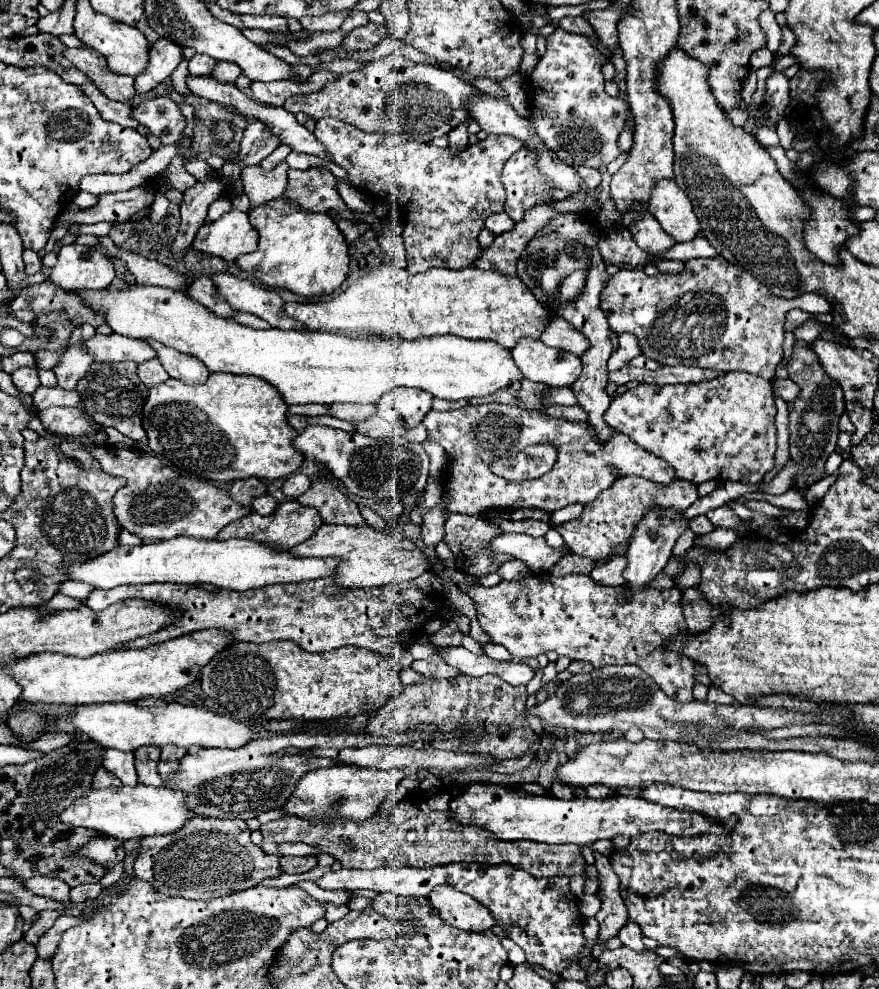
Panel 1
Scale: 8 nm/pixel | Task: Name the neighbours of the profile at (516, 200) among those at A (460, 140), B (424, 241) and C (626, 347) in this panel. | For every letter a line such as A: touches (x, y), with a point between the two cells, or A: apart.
A: apart
B: touches (501, 176)
C: apart

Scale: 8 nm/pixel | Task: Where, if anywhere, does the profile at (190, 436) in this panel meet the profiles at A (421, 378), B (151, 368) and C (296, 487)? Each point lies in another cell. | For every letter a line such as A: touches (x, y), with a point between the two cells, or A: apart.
A: touches (259, 378)
B: touches (159, 382)
C: touches (290, 474)

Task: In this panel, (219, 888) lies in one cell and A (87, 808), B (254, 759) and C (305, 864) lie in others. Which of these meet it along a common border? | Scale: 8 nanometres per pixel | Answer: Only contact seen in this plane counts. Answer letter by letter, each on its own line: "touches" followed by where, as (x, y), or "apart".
A: touches (170, 832)
B: touches (221, 818)
C: touches (279, 864)

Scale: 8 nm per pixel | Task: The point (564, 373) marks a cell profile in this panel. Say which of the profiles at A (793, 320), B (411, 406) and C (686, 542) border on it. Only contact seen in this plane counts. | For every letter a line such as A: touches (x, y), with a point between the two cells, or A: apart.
A: apart
B: apart
C: apart

